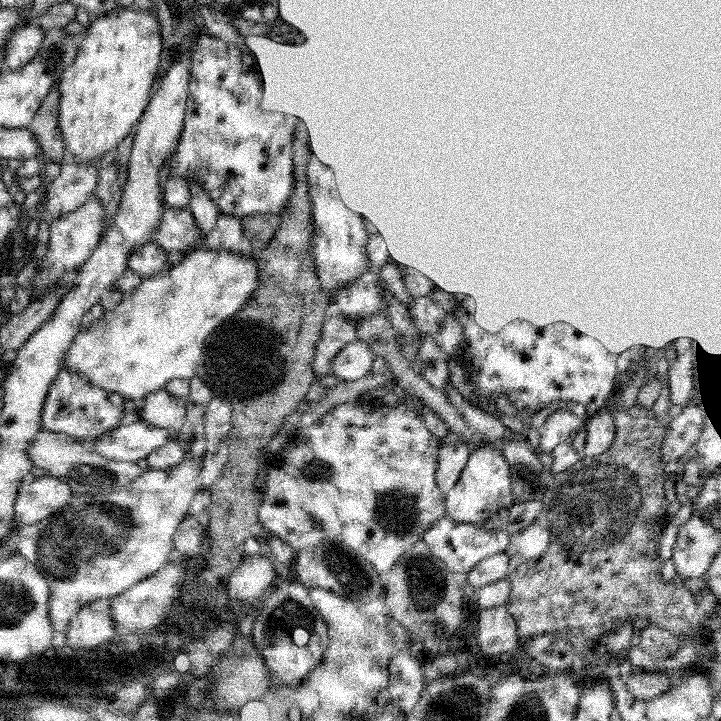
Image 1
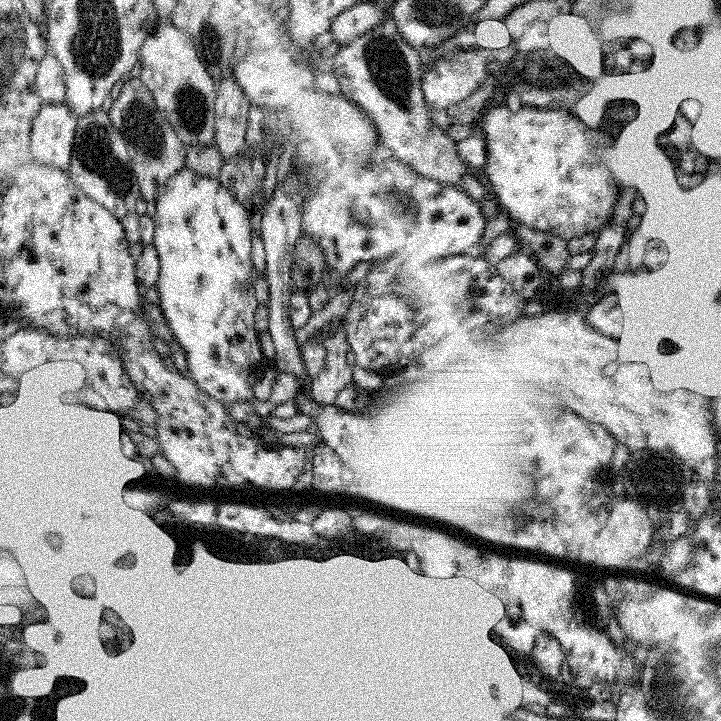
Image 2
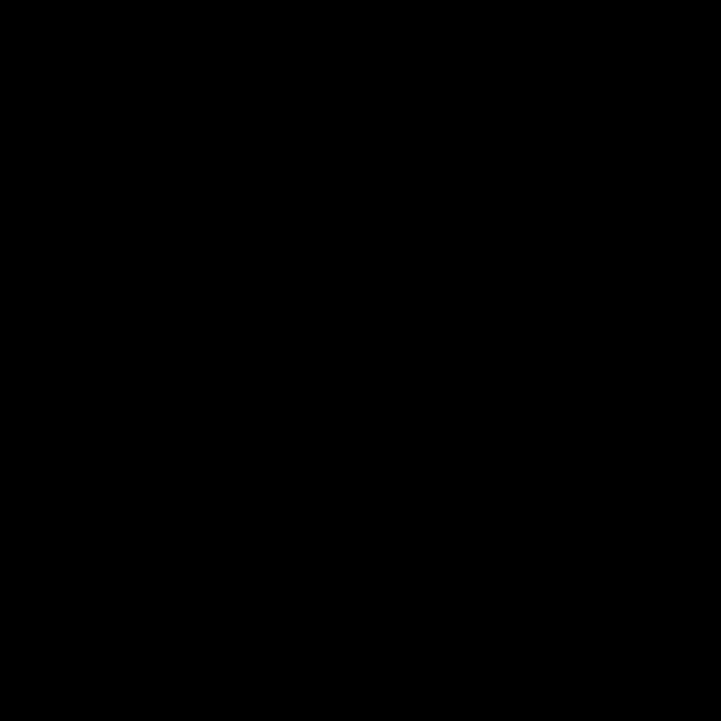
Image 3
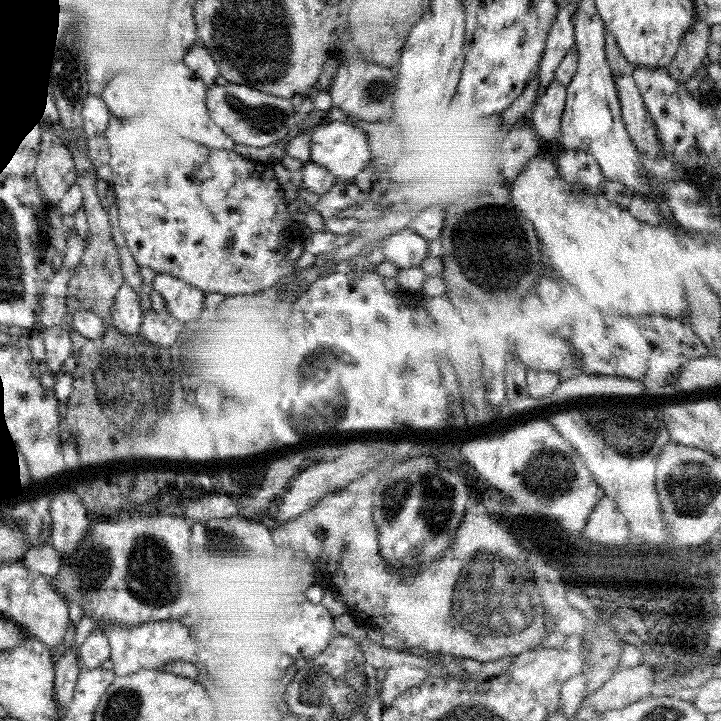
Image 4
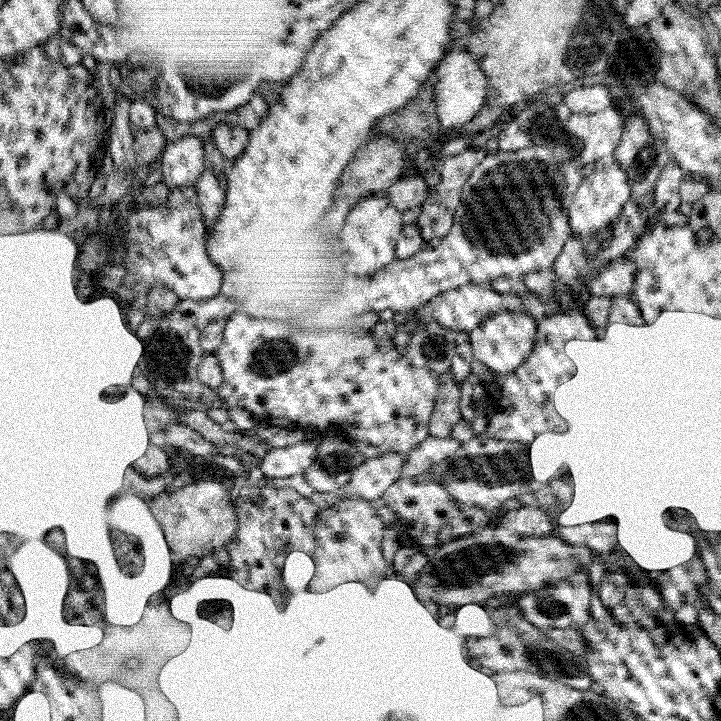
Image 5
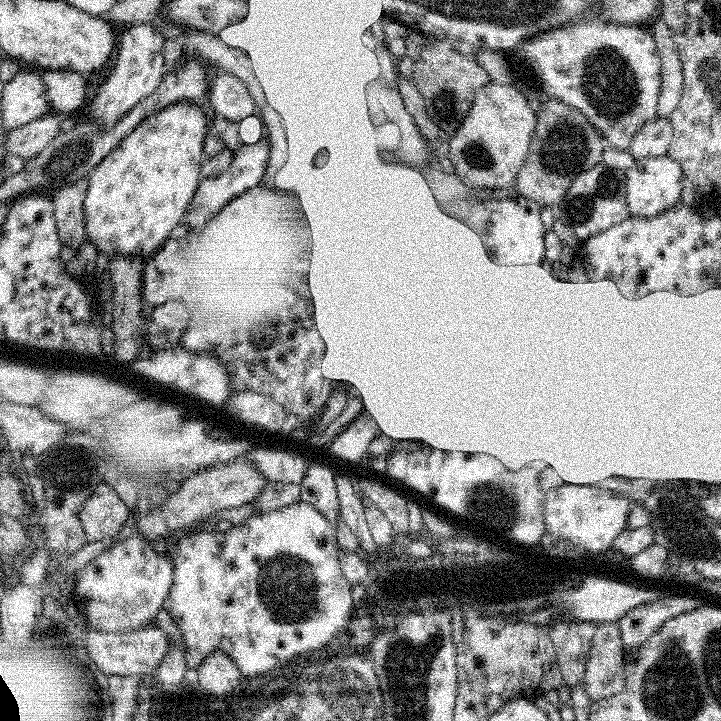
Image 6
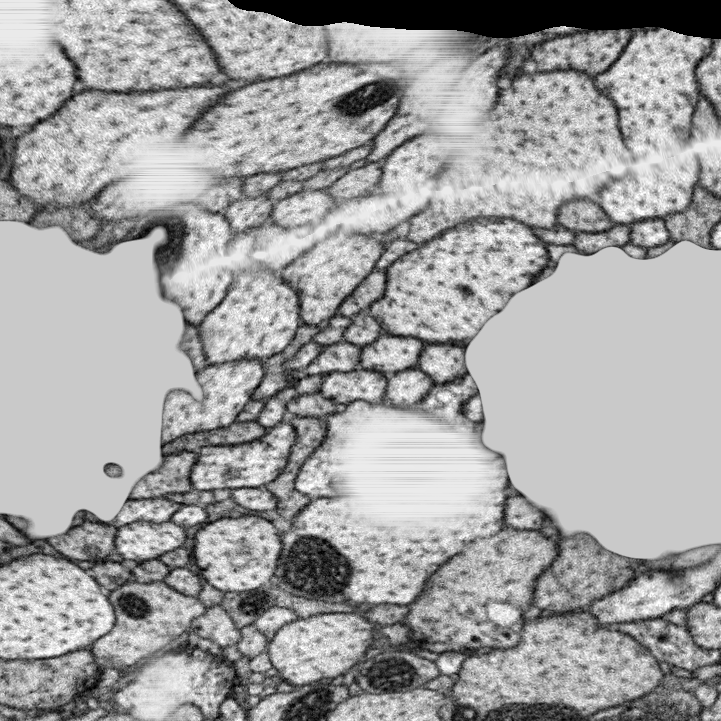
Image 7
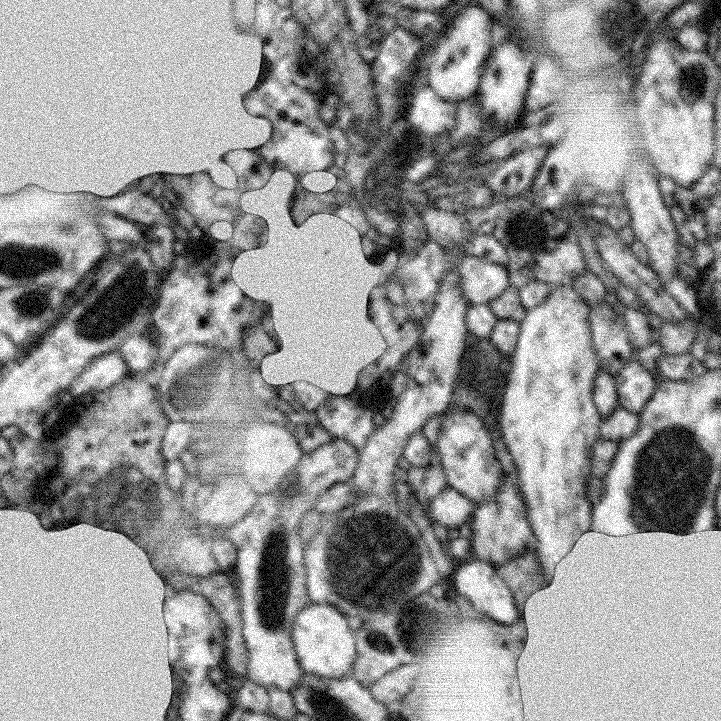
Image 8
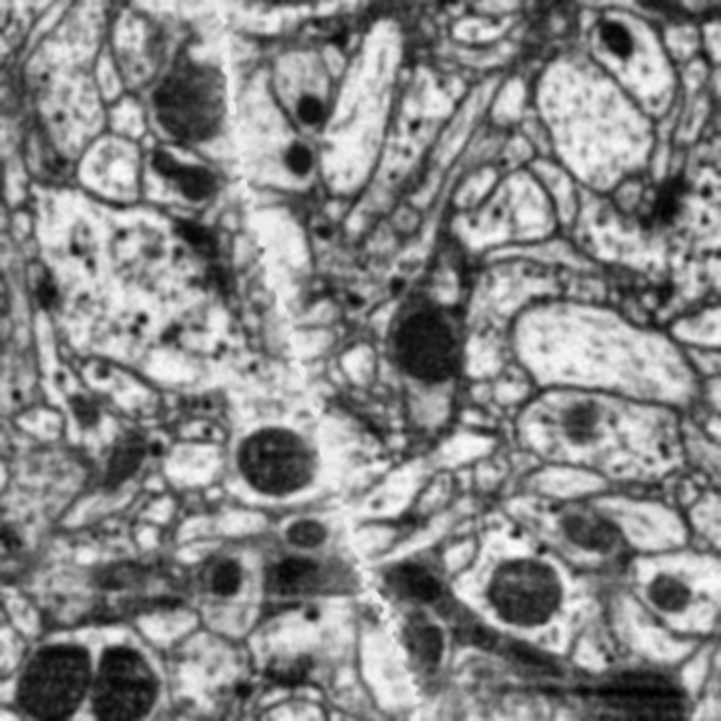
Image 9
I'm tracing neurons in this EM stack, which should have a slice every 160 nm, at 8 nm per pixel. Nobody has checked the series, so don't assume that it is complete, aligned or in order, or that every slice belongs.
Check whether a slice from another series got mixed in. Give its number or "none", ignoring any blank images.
7

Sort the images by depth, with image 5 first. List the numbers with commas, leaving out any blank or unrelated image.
5, 8, 1, 4, 9, 6, 2

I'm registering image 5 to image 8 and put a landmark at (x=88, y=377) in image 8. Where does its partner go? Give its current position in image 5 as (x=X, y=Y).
(x=583, y=537)

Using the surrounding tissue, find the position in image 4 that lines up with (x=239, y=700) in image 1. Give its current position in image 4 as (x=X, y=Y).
(x=460, y=553)

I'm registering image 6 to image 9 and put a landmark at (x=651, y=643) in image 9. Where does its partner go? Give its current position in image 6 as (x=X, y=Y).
(x=166, y=640)

